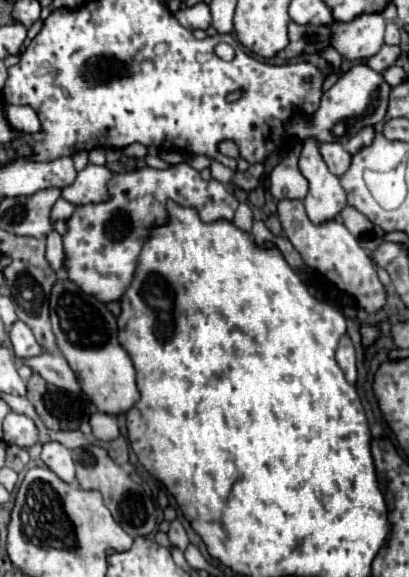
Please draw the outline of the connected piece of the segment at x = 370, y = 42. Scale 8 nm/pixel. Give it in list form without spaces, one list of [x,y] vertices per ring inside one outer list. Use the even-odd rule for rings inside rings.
[[[365,17],[357,23],[333,23],[331,31],[335,31],[333,47],[349,61],[365,61],[375,55],[383,47],[385,21],[381,17]]]

